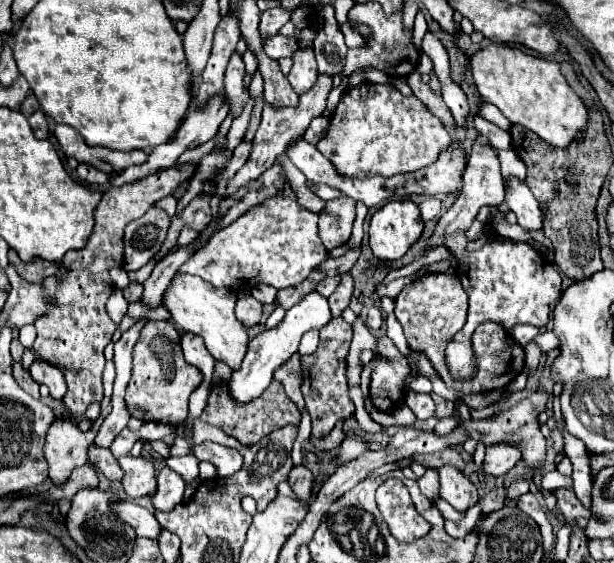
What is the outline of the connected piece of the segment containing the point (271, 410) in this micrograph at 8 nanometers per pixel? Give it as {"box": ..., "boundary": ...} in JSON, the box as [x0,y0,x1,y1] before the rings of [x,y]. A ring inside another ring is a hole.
{"box":[201,380,301,446],"boundary":[[[273,380],[271,386],[265,390],[265,394],[261,394],[261,398],[255,398],[253,402],[245,402],[245,404],[235,404],[233,398],[229,398],[227,382],[217,382],[211,386],[209,402],[201,414],[201,420],[205,424],[221,428],[229,436],[235,436],[243,446],[249,446],[249,444],[259,442],[263,436],[267,436],[269,432],[273,432],[281,426],[299,424],[301,414],[299,414],[299,408],[295,406],[295,402],[285,394],[283,384],[279,380]]]}

